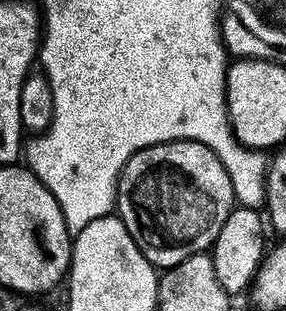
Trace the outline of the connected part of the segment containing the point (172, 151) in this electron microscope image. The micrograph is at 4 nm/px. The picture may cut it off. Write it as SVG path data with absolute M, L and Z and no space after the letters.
M189 140L159 144L134 154L120 175L119 218L126 230L130 230L138 250L142 250L144 257L158 270L172 269L191 256L207 253L236 207L236 191L224 163L206 146Z

